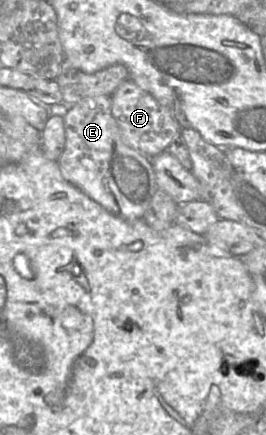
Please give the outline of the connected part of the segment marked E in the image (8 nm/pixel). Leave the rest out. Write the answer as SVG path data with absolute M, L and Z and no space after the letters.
M111 96L84 99L70 106L63 118L66 142L64 151L58 160L62 176L108 212L128 220L144 218L152 197L158 189L152 159L131 148L123 141L118 124L112 115Z

